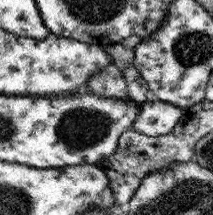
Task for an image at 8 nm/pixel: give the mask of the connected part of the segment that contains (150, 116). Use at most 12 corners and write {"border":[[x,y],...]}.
{"border":[[153,97],[133,129],[147,136],[172,133],[181,106]]}

